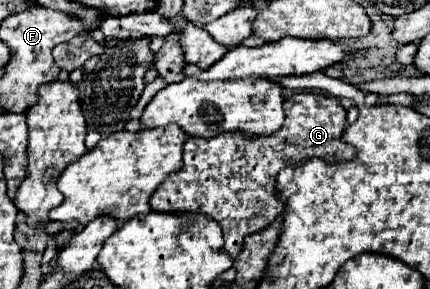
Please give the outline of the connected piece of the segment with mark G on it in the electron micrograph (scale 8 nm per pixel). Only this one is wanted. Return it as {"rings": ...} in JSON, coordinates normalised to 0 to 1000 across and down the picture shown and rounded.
{"rings":[[[688,325],[660,353],[660,429],[647,457],[619,478],[567,478],[553,457],[507,464],[498,478],[437,478],[428,498],[428,567],[414,595],[395,602],[377,644],[349,685],[349,713],[358,734],[405,734],[405,740],[474,740],[488,761],[502,761],[516,782],[526,872],[549,893],[563,865],[567,824],[614,796],[656,740],[656,713],[642,713],[642,657],[637,630],[647,595],[684,561],[712,547],[744,547],[753,561],[805,561],[828,540],[828,512],[795,491],[795,457],[805,443],[805,381],[772,332],[744,325]]]}

